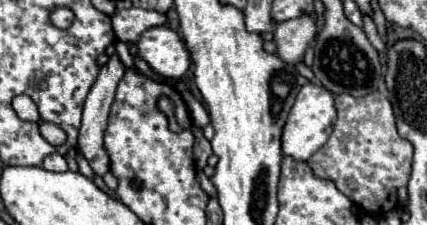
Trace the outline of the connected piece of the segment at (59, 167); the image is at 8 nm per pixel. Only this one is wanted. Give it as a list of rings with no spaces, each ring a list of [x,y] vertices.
[[[53,153],[53,155],[45,157],[43,167],[45,167],[47,171],[67,171],[67,161],[65,161],[65,157],[63,157],[63,155]]]

